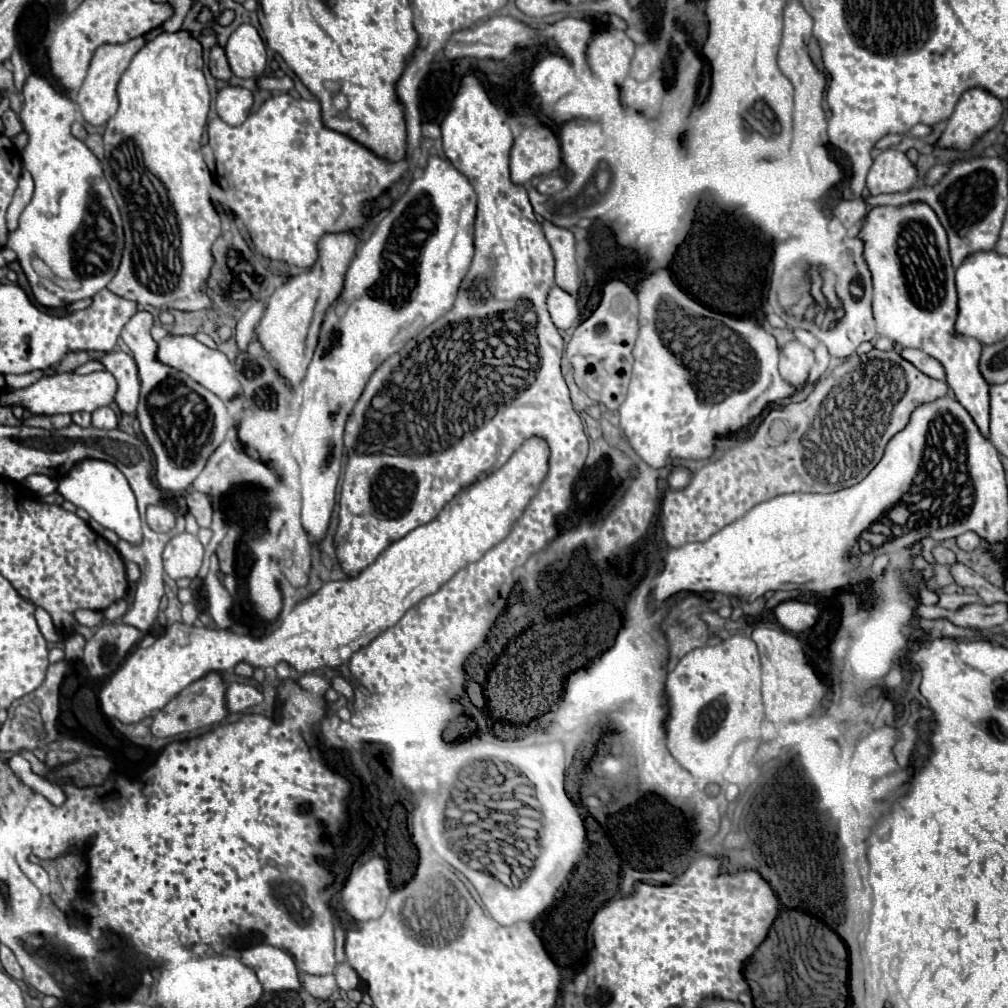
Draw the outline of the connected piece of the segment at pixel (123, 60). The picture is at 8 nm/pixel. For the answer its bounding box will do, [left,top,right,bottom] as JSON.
[77,38,145,126]

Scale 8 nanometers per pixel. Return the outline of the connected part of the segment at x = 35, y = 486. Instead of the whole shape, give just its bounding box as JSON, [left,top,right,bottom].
[27,476,55,496]

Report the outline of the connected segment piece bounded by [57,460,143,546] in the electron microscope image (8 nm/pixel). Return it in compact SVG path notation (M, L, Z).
M83 460L59 482L57 494L73 502L77 508L83 508L91 518L95 518L103 528L113 530L121 540L129 544L141 544L141 518L137 510L135 496L127 484L127 478L109 462L101 460Z

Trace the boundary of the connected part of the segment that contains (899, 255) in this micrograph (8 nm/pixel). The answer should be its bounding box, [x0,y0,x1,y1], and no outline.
[859,202,989,436]

